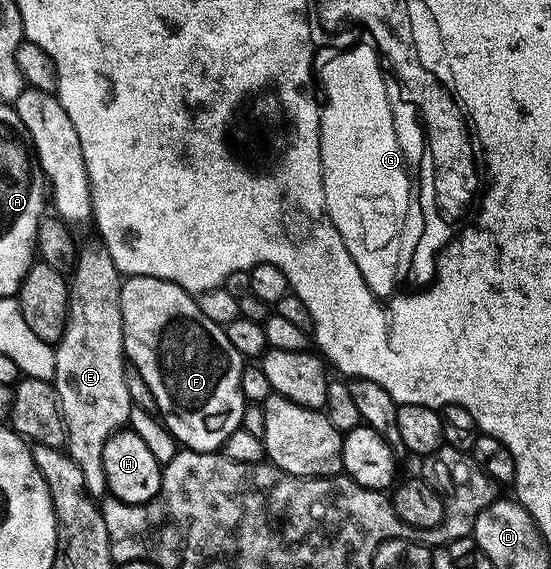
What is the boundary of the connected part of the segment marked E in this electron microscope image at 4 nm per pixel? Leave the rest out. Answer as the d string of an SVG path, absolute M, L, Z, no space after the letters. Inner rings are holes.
M91 236L81 241L76 268L71 271L68 288L68 323L56 347L54 385L64 417L66 452L82 468L88 493L100 496L106 490L102 468L102 448L117 430L128 426L133 405L126 389L126 355L122 328L122 275L114 264L106 244Z

